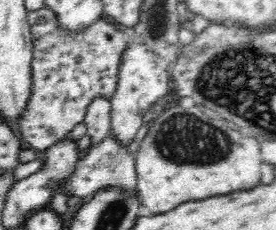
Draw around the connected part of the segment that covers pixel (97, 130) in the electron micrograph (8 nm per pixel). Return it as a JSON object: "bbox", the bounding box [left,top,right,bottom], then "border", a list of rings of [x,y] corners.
{"bbox":[84,96,111,145],"border":[[[95,96],[87,106],[84,122],[91,145],[100,142],[111,130],[111,97]]]}

